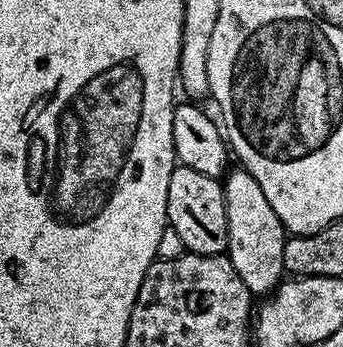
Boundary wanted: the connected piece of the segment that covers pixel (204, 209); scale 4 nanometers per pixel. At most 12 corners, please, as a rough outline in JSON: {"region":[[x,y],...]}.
{"region":[[175,165],[169,229],[192,254],[225,254],[222,182]]}

